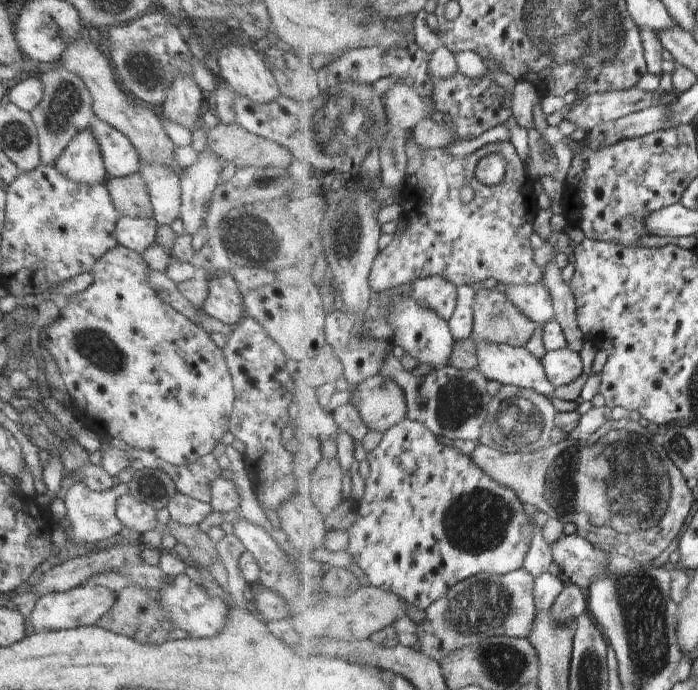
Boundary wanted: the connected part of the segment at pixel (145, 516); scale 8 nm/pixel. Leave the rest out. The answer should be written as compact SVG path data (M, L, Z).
M129 492L122 494L116 501L116 516L120 522L141 535L156 530L159 522L156 519L156 510L145 502L138 502Z

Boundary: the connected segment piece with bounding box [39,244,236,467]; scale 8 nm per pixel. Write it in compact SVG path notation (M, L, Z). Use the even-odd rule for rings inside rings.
M120 244L116 245L94 263L90 272L94 277L92 284L85 290L71 295L66 306L60 309L59 317L54 322L39 329L39 335L42 338L42 346L50 352L50 356L54 358L54 362L58 366L66 390L71 396L76 416L83 422L84 428L92 429L98 436L104 436L108 439L118 438L132 448L151 452L174 466L185 467L195 463L202 456L210 454L216 448L216 444L222 440L222 436L229 431L229 418L236 393L224 355L214 341L210 339L210 334L188 320L171 305L164 303L158 297L158 293L152 289L147 272L148 266L142 254Z

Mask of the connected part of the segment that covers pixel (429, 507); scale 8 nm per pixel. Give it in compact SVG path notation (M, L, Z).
M407 417L399 424L396 424L385 434L379 446L374 451L369 452L368 461L371 465L371 472L370 476L365 480L364 498L358 502L358 518L347 531L350 538L347 552L350 552L356 558L356 563L367 575L373 586L394 592L418 609L427 611L430 606L433 606L437 601L441 601L460 582L482 573L509 574L522 569L524 562L526 562L526 556L530 552L530 544L534 540L534 525L529 507L522 503L521 496L516 491L502 485L498 480L492 478L490 474L487 474L472 459L472 456L461 452L452 445L444 446L437 435L425 423Z

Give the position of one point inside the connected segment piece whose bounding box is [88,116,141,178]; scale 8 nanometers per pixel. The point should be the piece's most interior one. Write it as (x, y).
(120, 158)

